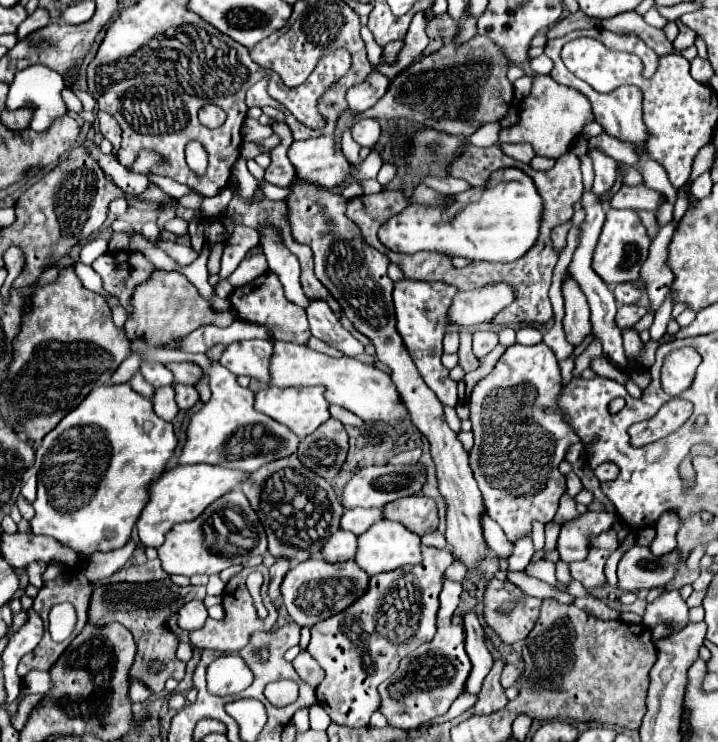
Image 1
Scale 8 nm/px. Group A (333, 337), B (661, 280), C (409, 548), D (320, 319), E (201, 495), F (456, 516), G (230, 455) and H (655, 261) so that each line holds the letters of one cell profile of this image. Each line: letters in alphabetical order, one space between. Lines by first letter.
A D
B H
C
E
F
G

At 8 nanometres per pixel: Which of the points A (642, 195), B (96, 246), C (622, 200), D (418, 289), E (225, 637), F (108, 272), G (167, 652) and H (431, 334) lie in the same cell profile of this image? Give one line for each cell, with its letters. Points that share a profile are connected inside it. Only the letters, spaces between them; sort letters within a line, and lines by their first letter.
A C
B
D H
E
F
G

